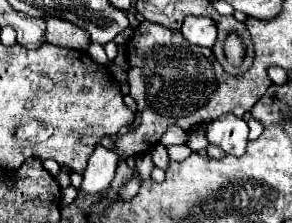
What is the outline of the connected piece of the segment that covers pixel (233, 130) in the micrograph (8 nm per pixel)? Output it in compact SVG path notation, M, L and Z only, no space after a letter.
M224 114L206 128L210 144L220 146L226 154L240 156L248 144L248 124L236 114Z

